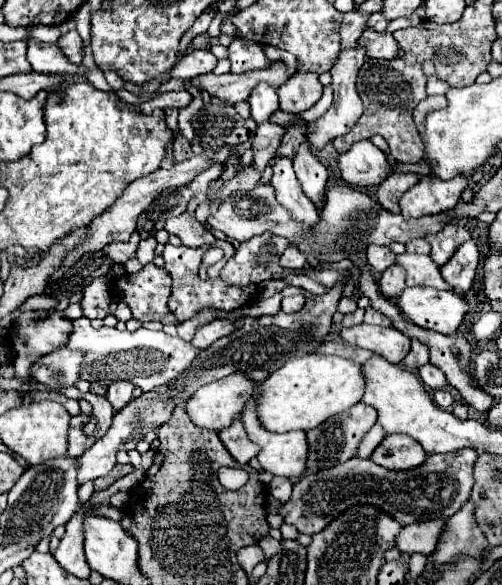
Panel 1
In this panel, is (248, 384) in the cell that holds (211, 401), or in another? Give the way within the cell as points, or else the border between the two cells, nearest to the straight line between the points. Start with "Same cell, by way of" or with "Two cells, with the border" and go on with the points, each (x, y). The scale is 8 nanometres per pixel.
Same cell, by way of (229, 389)

